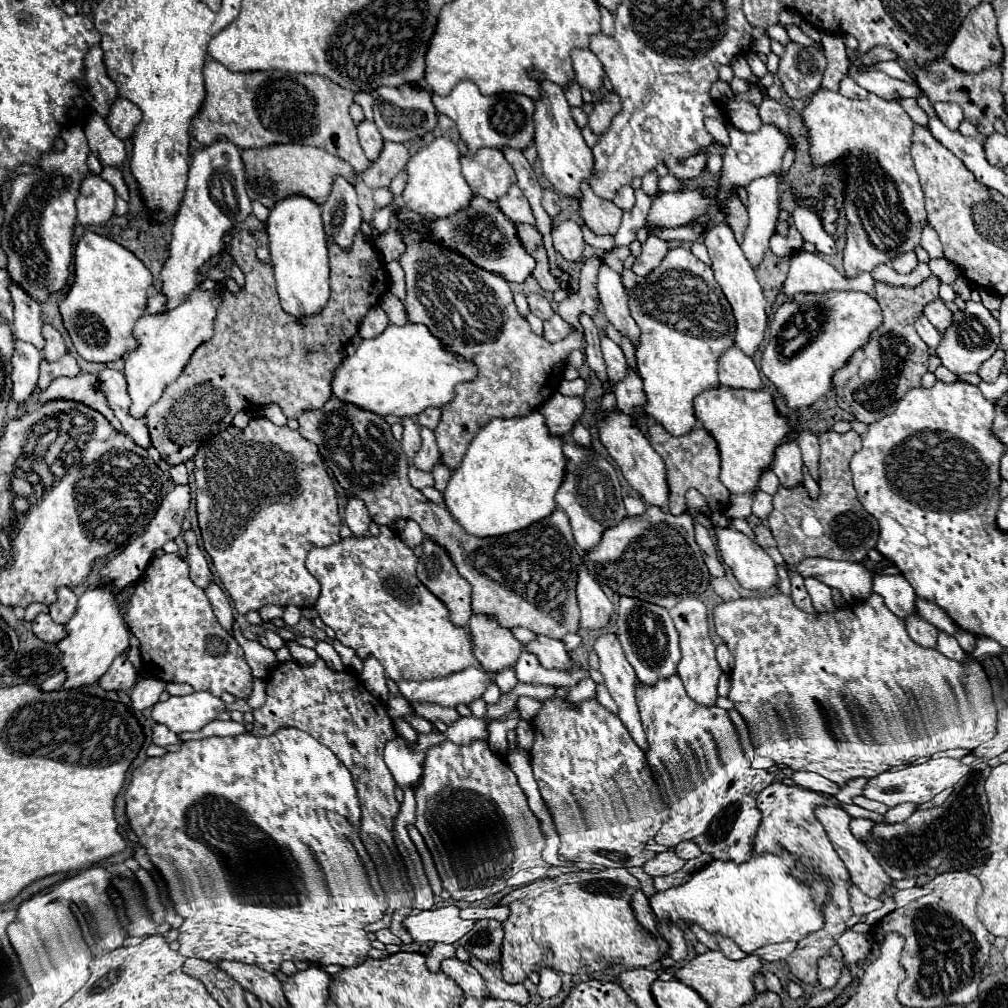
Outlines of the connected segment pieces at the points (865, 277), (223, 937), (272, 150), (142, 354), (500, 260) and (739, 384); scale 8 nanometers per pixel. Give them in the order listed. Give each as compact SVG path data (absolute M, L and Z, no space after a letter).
M797 252L791 260L787 280L781 286L781 290L791 298L805 292L827 292L833 288L861 290L871 294L875 288L875 280L869 272L863 272L861 276L847 280L823 258L813 256L809 252Z
M281 728L273 736L265 736L265 738L253 736L253 734L239 734L239 736L227 736L227 738L203 738L203 740L183 742L179 752L167 752L161 758L149 758L145 764L135 768L131 784L125 790L125 802L127 802L127 818L129 818L133 832L137 834L141 846L147 848L147 854L151 856L153 864L161 870L163 878L167 880L169 896L175 904L177 914L181 914L185 918L185 922L179 928L179 944L181 944L179 952L183 956L189 956L189 958L195 956L195 958L203 958L209 962L235 960L241 964L255 964L267 972L277 972L281 962L285 962L285 960L291 960L291 962L303 960L303 962L315 962L321 966L333 964L333 960L321 960L321 956L313 956L313 952L289 952L289 928L285 928L285 908L297 908L297 904L301 904L301 900L305 900L305 896L309 896L305 884L311 886L311 892L317 890L317 894L321 898L329 900L329 904L333 904L333 908L337 908L337 904L339 904L339 908L345 908L345 912L337 912L337 928L341 928L341 924L361 924L361 928L365 928L369 922L381 920L387 910L385 892L379 886L375 866L359 838L361 810L359 810L357 790L351 782L351 774L327 746L323 746L311 734L307 734L303 730Z
M273 144L269 148L243 150L243 160L247 166L247 192L251 200L259 200L265 208L273 208L277 202L301 194L323 204L331 192L335 176L343 176L349 184L357 184L357 174L349 162L339 156L333 156L321 148L303 146L303 144Z
M203 278L197 286L185 296L185 302L167 312L145 314L135 324L135 338L139 348L125 356L125 378L129 384L129 396L133 400L129 412L133 416L143 416L151 404L155 404L165 386L175 382L183 368L189 364L193 352L213 338L213 320L217 306L221 304L221 282Z
M475 196L469 208L463 212L429 222L427 228L433 232L433 240L441 240L441 244L449 244L449 248L465 252L465 256L469 256L469 260L473 260L477 266L499 274L505 280L523 282L535 268L535 260L525 252L517 238L515 224L501 210L493 208L483 196Z
M737 346L729 348L725 356L719 360L719 382L729 388L749 388L749 390L761 390L761 374L755 368L755 362L745 356Z

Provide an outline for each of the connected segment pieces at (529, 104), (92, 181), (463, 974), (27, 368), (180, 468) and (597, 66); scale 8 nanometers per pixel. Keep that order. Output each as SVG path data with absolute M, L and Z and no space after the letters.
M461 80L451 94L437 96L431 94L431 102L437 108L439 114L449 116L465 140L469 154L477 152L483 146L489 148L519 148L525 150L529 144L533 144L535 136L535 124L531 128L531 114L535 110L535 102L529 96L523 94L495 94L495 96L483 96L475 82Z
M85 174L77 196L77 220L83 226L105 224L115 208L113 186L95 174Z
M449 958L441 962L441 970L445 974L449 974L467 996L473 996L477 1000L483 1000L489 996L485 980L481 978L481 974L469 964L469 962L461 962L457 958Z
M21 340L15 342L15 354L13 354L13 400L17 404L23 404L37 388L37 376L39 376L39 362L43 360L43 354L33 348L33 344L25 344Z
M184 463L172 466L170 468L170 475L175 484L188 484L188 471Z
M589 48L575 50L571 58L573 58L573 70L577 74L579 86L591 92L597 92L603 86L603 76L605 76L605 70L599 58Z

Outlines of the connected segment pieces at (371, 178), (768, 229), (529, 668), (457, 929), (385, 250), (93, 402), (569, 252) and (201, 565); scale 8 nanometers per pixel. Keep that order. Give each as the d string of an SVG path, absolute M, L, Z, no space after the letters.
M385 142L385 148L383 148L381 156L361 174L361 180L369 188L389 186L391 180L405 168L407 160L409 160L409 152L403 144Z
M775 174L757 178L747 186L749 226L745 230L745 240L741 248L753 268L757 268L763 260L763 254L769 248L769 238L775 234L775 224L779 218L777 198L779 196Z
M527 648L521 652L517 664L513 666L519 682L525 684L553 684L553 686L575 686L579 680L587 678L587 670L573 668L569 672L563 670L547 670L539 664L537 656Z
M457 906L435 907L433 910L423 910L419 914L411 914L405 918L405 928L413 936L415 942L445 942L453 944L463 938L477 920L463 920L459 916L461 908Z
M389 228L383 236L379 236L379 240L375 242L375 246L381 252L381 258L385 262L399 260L401 252L405 252L405 244L401 244L401 236L397 236L395 228Z
M79 374L75 378L57 378L51 382L51 386L47 390L43 390L39 394L39 402L49 402L49 400L77 400L83 402L95 410L99 410L111 424L113 428L121 430L121 422L117 420L117 416L113 414L113 410L107 406L107 398L99 388L99 380L95 374Z
M571 220L557 224L553 228L553 246L565 260L581 260L581 252L585 246L581 226Z
M185 532L183 538L185 538L187 546L189 546L185 560L187 560L189 568L191 568L191 580L193 580L199 588L207 588L207 586L213 582L213 574L211 574L211 570L209 570L209 566L207 566L205 556L203 556L201 550L197 548L197 538L195 538L193 532Z

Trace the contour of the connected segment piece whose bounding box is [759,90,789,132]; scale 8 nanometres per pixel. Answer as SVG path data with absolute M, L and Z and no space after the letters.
M763 90L763 102L761 102L761 106L759 106L759 118L761 118L763 124L775 126L775 128L779 128L781 132L785 132L787 126L789 126L789 118L787 118L783 106L781 106L777 100L769 98L765 90Z

